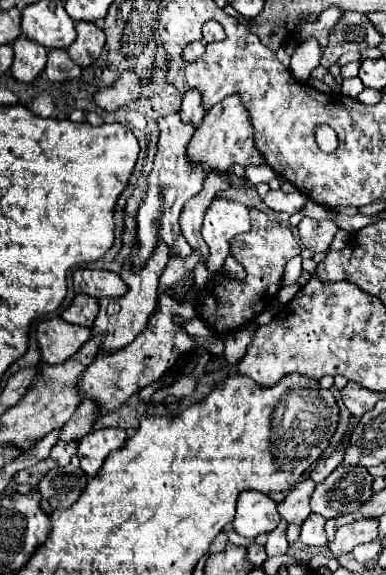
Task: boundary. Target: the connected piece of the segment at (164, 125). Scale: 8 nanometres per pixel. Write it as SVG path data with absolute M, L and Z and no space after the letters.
M170 113L166 117L158 119L158 127L160 127L160 137L158 137L158 151L154 157L154 167L146 179L146 197L140 203L138 209L138 241L140 241L140 249L138 255L134 259L134 267L140 269L144 265L144 261L152 255L156 241L162 239L168 247L170 247L170 255L180 255L180 257L188 257L192 253L192 247L188 247L188 241L182 237L180 225L178 225L178 217L180 211L184 207L184 203L198 195L204 183L204 167L188 163L188 153L186 147L194 135L194 127L190 123L184 123L180 119L180 113Z

